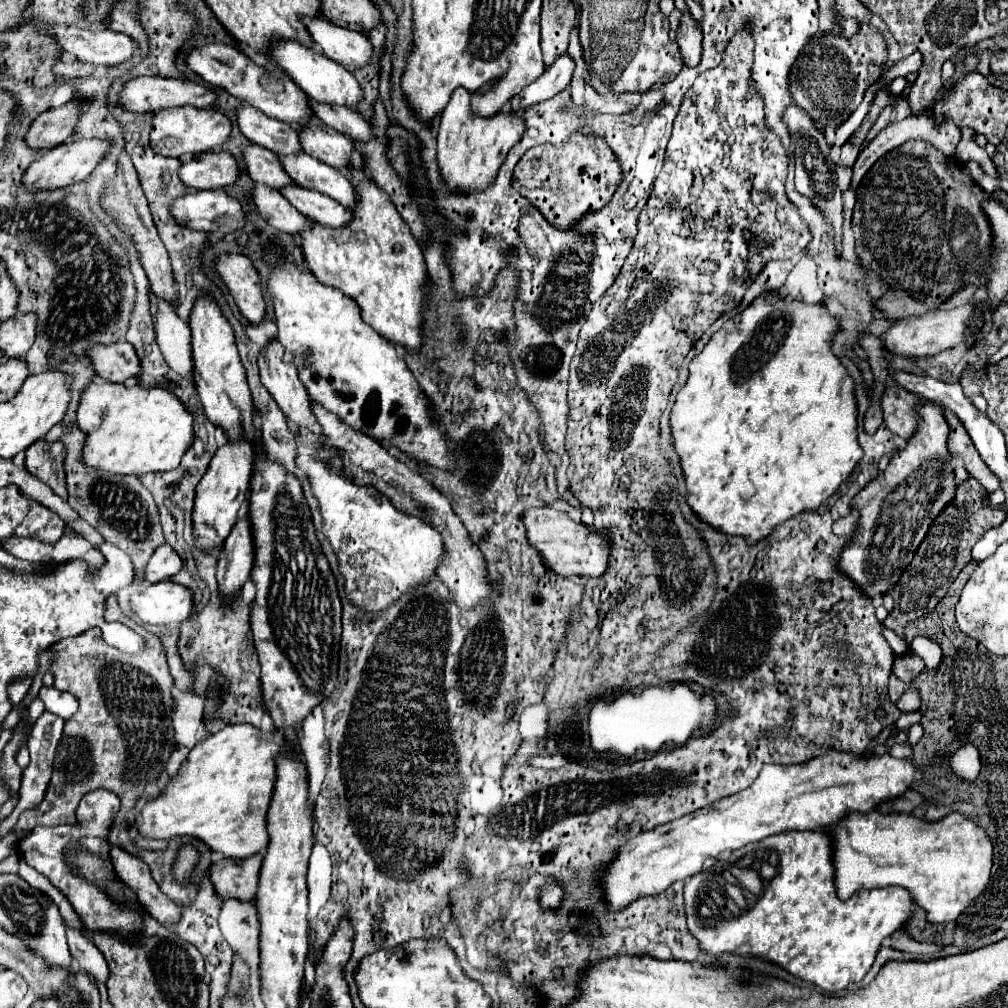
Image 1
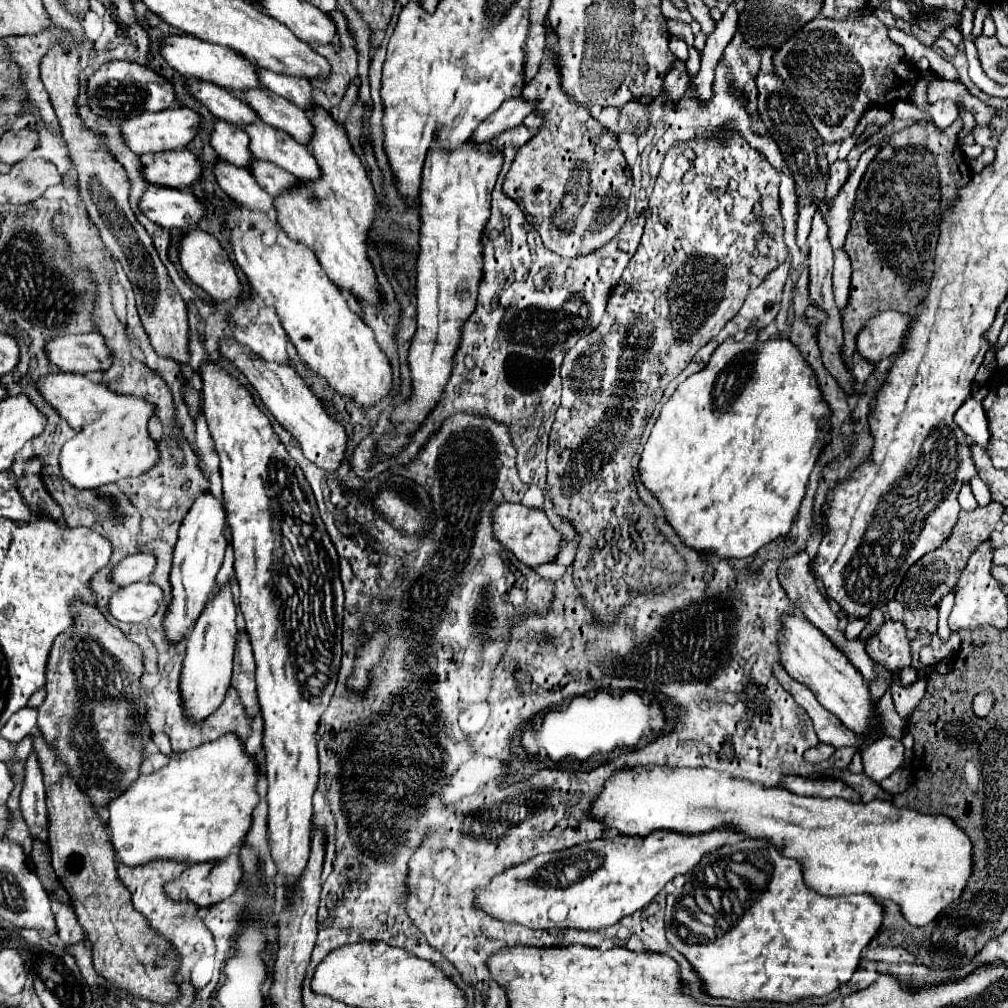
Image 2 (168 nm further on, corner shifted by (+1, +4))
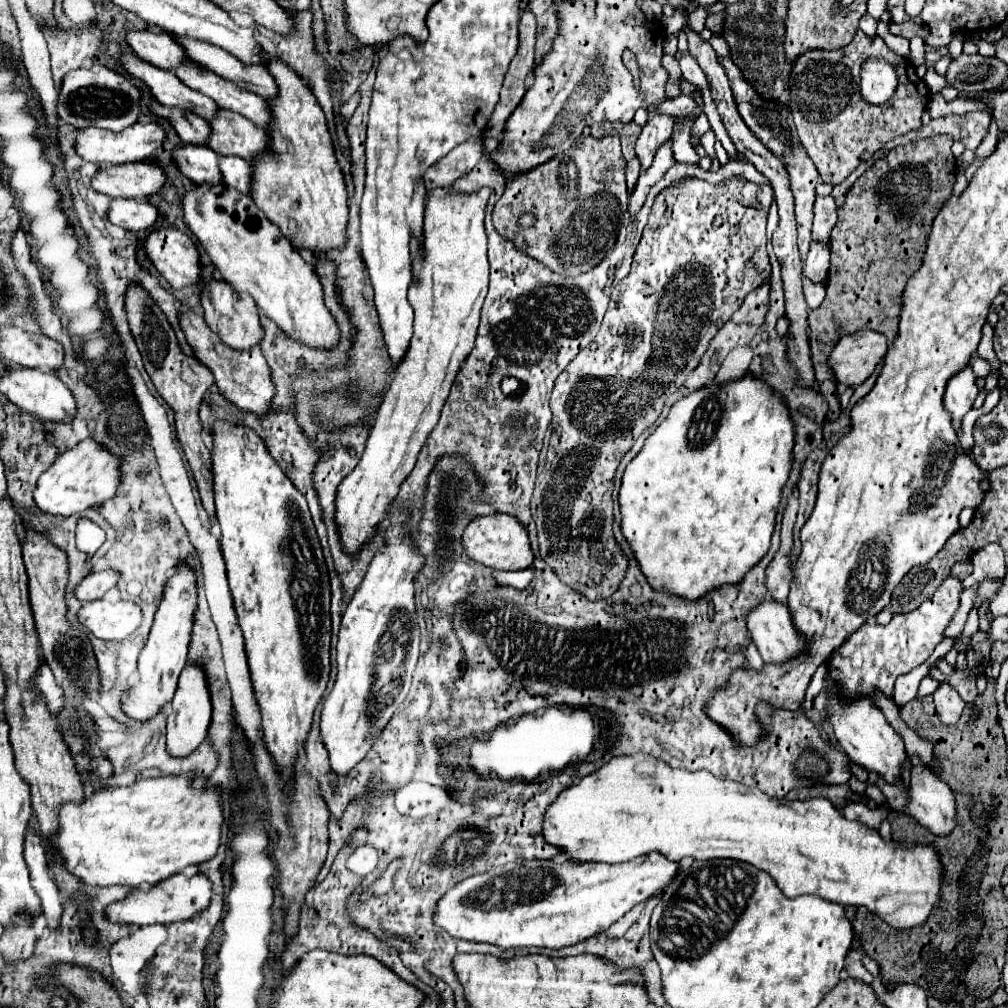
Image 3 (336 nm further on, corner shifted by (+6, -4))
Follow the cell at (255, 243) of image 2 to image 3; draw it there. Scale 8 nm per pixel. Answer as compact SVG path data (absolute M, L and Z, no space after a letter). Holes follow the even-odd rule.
M198 184L182 196L182 218L222 278L236 292L250 294L260 312L272 318L292 340L316 348L332 348L338 344L340 332L324 306L320 280L280 228L256 208L250 196L226 184Z

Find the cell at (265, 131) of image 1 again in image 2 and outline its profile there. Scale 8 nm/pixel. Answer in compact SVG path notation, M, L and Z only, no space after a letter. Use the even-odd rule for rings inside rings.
M187 80L187 86L203 106L207 106L217 118L229 124L237 124L239 128L243 128L245 124L253 124L253 120L259 118L257 112L249 108L249 104L245 104L241 98L221 86L207 84L201 80Z

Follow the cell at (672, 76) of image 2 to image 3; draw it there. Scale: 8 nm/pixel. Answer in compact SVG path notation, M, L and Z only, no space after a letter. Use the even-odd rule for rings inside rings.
M650 108L650 120L636 142L636 158L640 160L640 172L646 172L652 166L656 150L668 142L670 134L672 134L672 118L658 114L656 108Z

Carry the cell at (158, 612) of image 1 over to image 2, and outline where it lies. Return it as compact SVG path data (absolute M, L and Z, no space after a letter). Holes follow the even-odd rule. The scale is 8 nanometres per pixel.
M141 580L113 594L111 614L119 622L141 624L147 622L159 610L161 602L163 602L163 590L149 580Z

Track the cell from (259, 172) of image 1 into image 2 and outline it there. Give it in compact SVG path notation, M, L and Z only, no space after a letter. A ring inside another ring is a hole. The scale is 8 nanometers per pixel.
M219 120L211 134L211 146L221 160L249 170L249 164L253 162L253 152L249 152L249 136L245 130Z

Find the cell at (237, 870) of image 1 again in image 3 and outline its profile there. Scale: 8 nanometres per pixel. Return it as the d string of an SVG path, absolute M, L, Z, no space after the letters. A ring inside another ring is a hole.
M176 874L160 884L154 884L150 890L136 890L120 902L114 902L106 908L106 918L120 926L150 926L150 924L172 924L180 920L188 920L200 910L204 910L212 896L212 884L206 876L194 874L184 876Z

